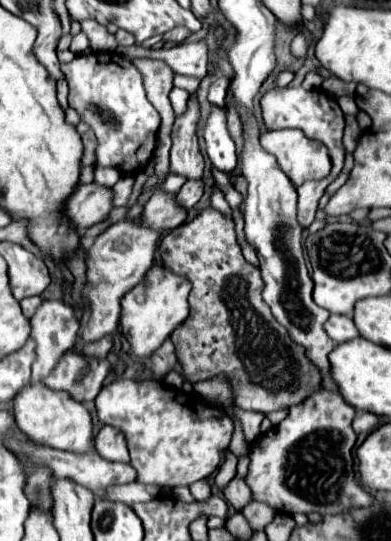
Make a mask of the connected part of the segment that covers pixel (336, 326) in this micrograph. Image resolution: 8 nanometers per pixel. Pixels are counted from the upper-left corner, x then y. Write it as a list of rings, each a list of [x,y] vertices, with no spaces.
[[[331,315],[325,323],[325,331],[327,335],[339,345],[339,343],[345,343],[345,341],[351,341],[359,335],[355,323],[351,317],[343,317],[343,315]]]

